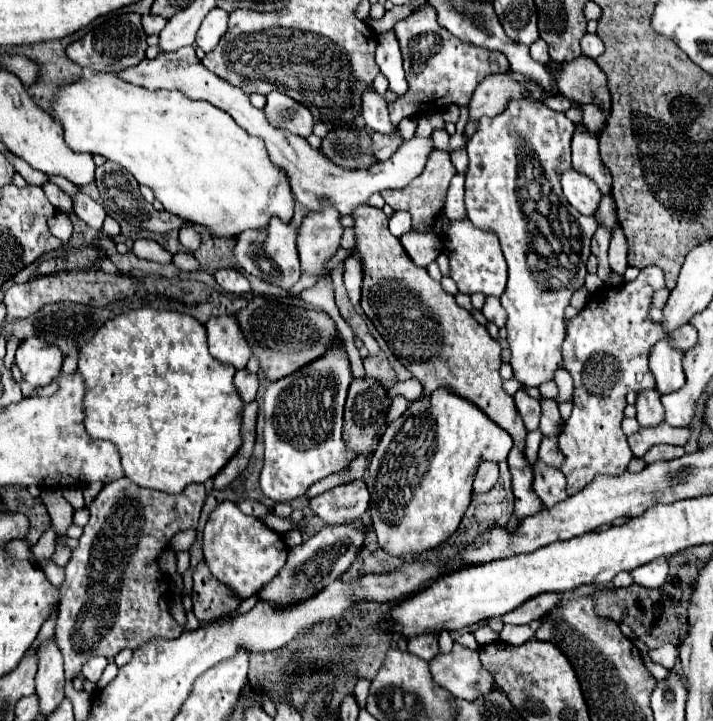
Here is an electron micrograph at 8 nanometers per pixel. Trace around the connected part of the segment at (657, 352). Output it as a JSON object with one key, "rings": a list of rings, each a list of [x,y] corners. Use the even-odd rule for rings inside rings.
{"rings":[[[668,337],[662,339],[658,345],[654,345],[650,353],[650,369],[656,377],[656,389],[664,393],[674,393],[682,389],[686,383],[684,371],[682,371],[682,353],[670,349]]]}

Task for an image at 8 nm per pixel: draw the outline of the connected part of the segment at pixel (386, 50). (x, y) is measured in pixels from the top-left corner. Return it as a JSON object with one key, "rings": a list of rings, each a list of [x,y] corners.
{"rings":[[[394,29],[380,35],[378,45],[376,45],[376,63],[378,63],[380,71],[386,75],[386,79],[390,81],[390,89],[398,97],[402,97],[402,93],[406,93],[406,77],[404,77],[402,55],[400,55],[400,47],[398,47]]]}

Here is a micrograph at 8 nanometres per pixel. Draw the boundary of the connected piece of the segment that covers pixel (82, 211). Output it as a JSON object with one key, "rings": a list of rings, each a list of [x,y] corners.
{"rings":[[[86,193],[72,195],[72,207],[74,207],[74,213],[84,223],[88,223],[94,229],[102,229],[102,221],[106,217],[106,211],[102,205],[98,205],[94,199],[90,199]]]}

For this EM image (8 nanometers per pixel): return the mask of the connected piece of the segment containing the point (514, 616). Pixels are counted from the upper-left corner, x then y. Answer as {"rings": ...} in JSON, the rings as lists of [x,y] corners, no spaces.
{"rings":[[[542,593],[538,597],[532,597],[530,601],[522,603],[518,609],[506,613],[502,617],[504,623],[510,623],[510,625],[524,625],[524,623],[530,623],[534,619],[540,619],[542,615],[546,615],[548,611],[552,611],[556,605],[560,605],[562,597],[560,593]]]}

